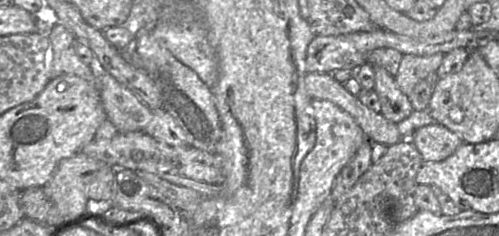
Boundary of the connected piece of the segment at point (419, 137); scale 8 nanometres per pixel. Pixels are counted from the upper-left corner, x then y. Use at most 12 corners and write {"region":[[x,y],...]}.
{"region":[[438,123],[410,139],[424,162],[451,156],[464,141]]}

